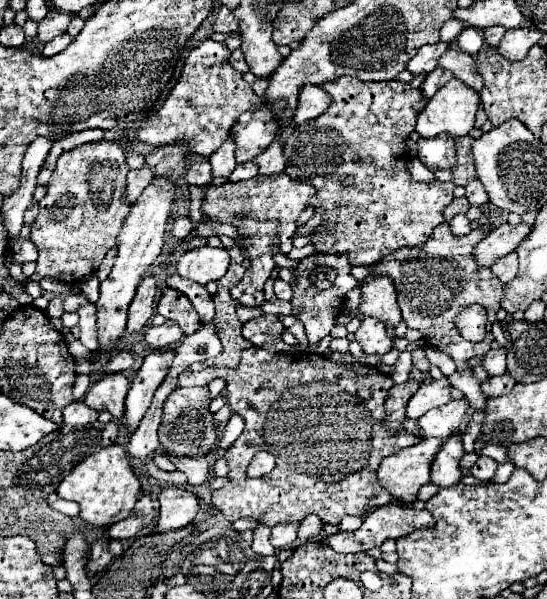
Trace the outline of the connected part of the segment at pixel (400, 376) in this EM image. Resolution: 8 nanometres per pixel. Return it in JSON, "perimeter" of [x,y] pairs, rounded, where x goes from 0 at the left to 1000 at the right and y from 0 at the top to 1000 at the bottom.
{"perimeter":[[[737,588],[722,608],[722,621],[718,621],[718,634],[726,641],[733,638],[744,638],[748,634],[748,614],[751,614],[751,588]]]}

